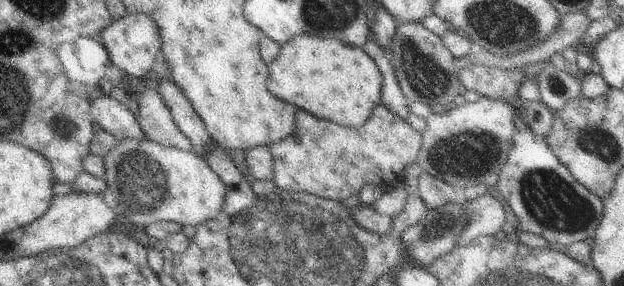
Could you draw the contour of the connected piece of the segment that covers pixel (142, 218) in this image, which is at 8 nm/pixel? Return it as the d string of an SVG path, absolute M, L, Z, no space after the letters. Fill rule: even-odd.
M147 137L141 140L123 139L109 151L107 156L104 156L104 164L107 182L105 201L119 212L124 222L127 218L133 224L139 224L137 229L146 229L150 224L168 221L181 226L198 227L204 222L213 220L223 208L227 194L225 183L194 150L184 151L167 147Z

